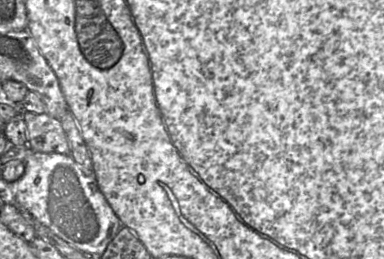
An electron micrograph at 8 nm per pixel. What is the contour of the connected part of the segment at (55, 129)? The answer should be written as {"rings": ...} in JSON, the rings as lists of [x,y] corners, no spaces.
{"rings":[[[21,112],[27,127],[27,145],[35,152],[70,154],[69,142],[59,119],[47,113]]]}

